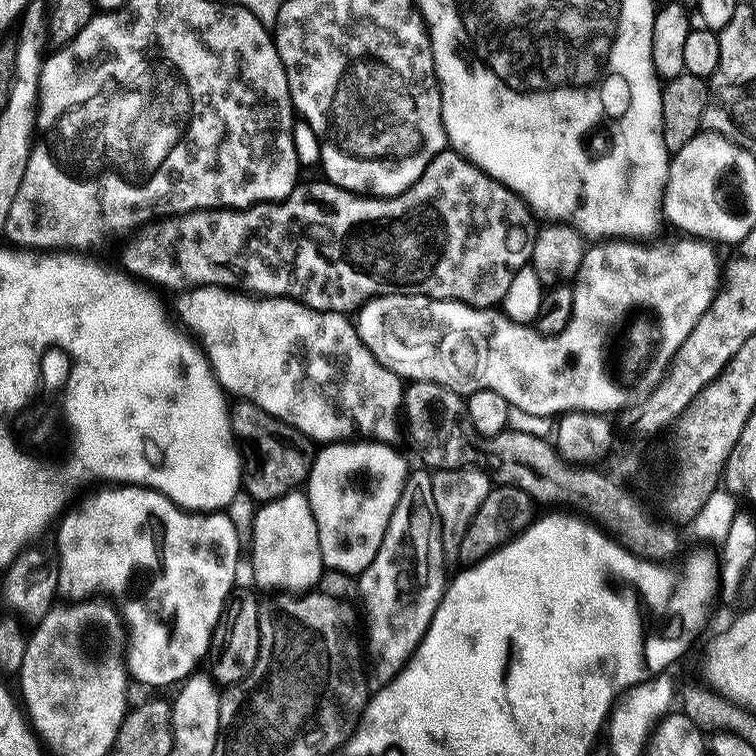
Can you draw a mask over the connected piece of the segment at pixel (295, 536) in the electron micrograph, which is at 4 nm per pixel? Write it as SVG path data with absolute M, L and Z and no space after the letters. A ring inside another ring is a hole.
M293 490L280 496L276 500L270 500L259 505L260 508L256 512L256 517L252 520L252 576L261 584L264 588L272 588L268 590L289 590L294 594L303 594L309 590L315 589L320 583L320 575L324 573L324 559L320 553L320 547L318 546L318 526L314 522L314 514L310 510L308 505L307 495L303 491Z

